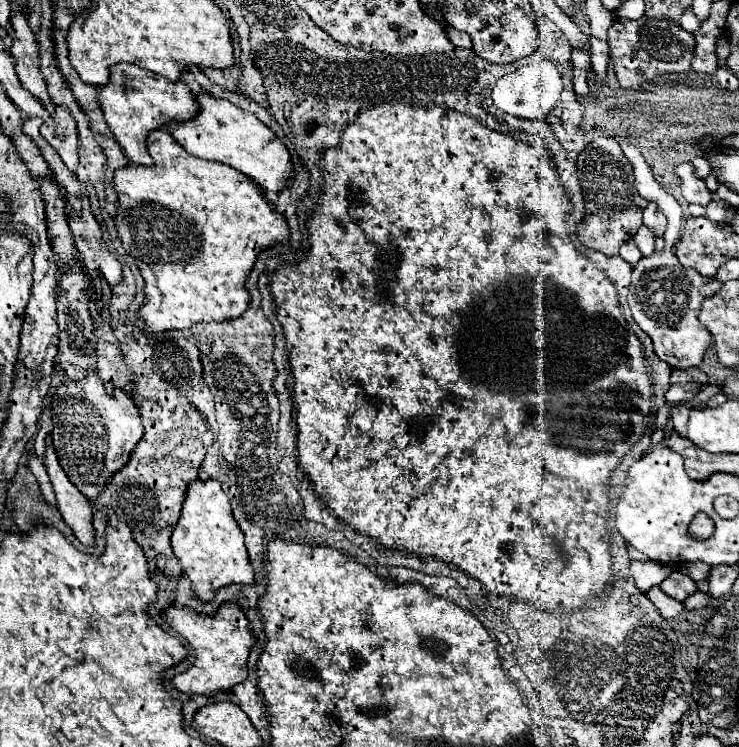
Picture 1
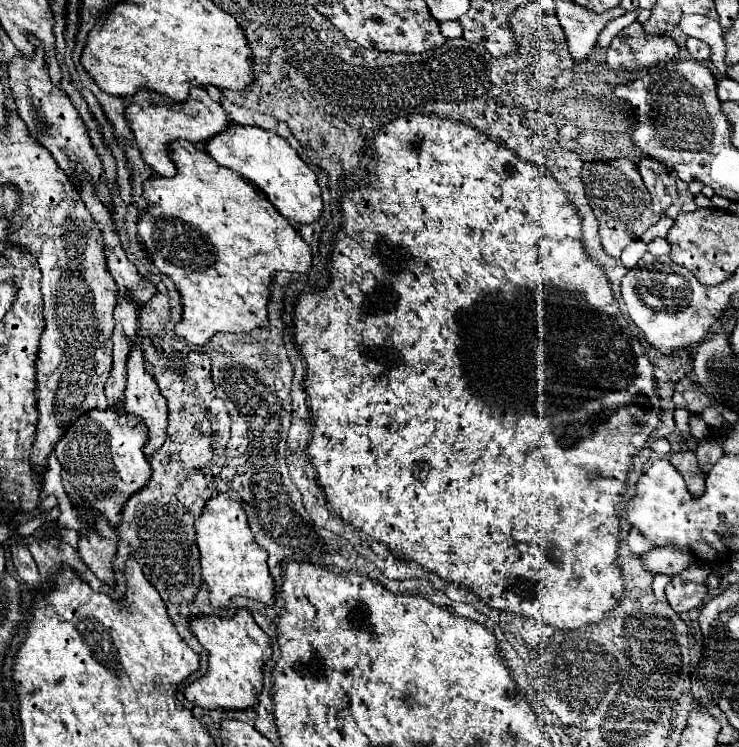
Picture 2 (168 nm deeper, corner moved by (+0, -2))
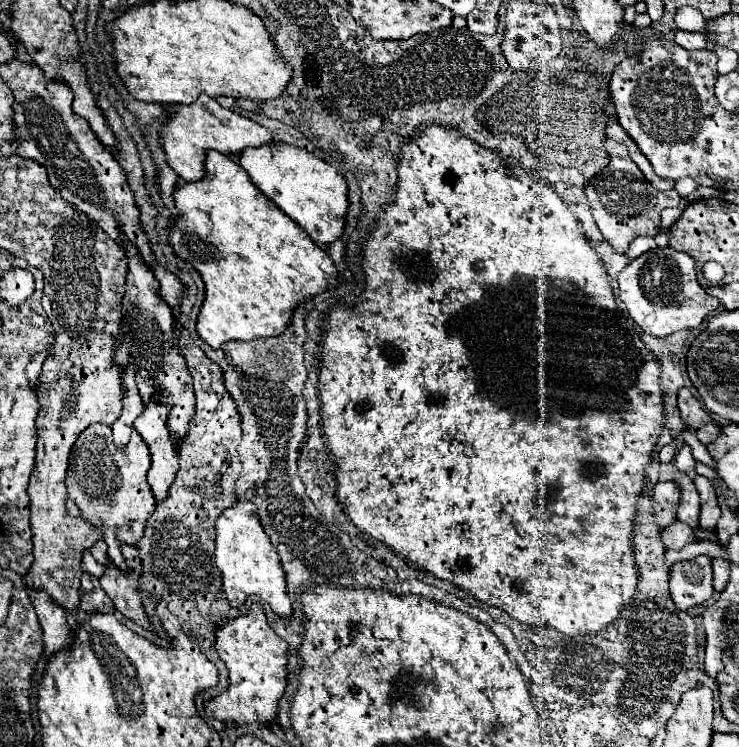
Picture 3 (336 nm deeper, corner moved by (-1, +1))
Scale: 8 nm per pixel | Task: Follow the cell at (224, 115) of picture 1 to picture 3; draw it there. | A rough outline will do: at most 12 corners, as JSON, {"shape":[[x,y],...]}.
{"shape":[[287,143],[237,163],[307,231],[343,235],[349,187],[339,169]]}

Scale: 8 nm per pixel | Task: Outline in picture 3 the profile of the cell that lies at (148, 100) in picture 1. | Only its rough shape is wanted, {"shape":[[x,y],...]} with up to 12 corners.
{"shape":[[199,95],[161,131],[183,183],[205,177],[207,151],[239,155],[273,133]]}

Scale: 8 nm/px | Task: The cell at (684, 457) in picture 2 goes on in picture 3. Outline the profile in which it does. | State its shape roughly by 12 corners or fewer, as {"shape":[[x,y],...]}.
{"shape":[[685,473],[675,475],[683,489],[677,521],[689,525],[697,541],[717,541],[699,527],[699,493]]}

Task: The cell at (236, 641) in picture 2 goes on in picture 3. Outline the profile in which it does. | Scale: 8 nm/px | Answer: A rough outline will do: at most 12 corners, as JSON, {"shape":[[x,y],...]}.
{"shape":[[261,605],[221,625],[231,685],[211,719],[277,723],[287,641]]}

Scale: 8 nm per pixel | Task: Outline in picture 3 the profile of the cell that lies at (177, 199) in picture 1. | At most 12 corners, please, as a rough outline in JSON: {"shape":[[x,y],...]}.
{"shape":[[231,157],[175,191],[197,331],[279,337],[341,283]]}

